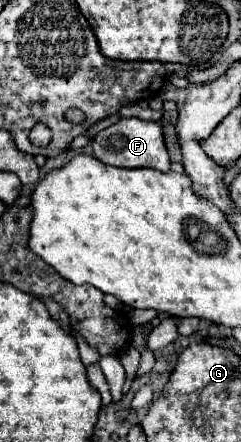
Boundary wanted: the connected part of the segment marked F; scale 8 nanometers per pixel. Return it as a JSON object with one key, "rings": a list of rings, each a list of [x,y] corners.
{"rings":[[[121,118],[117,124],[101,130],[93,138],[93,152],[103,164],[119,166],[119,168],[155,168],[167,172],[171,168],[171,160],[163,140],[163,128],[159,122],[145,122],[139,118]]]}

